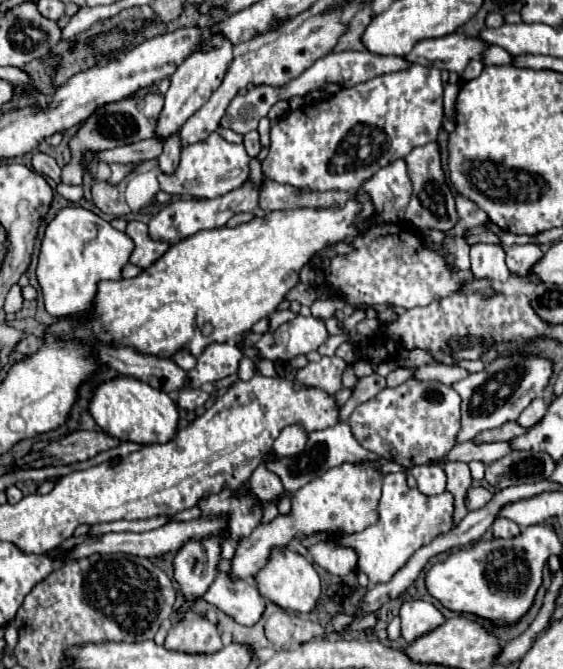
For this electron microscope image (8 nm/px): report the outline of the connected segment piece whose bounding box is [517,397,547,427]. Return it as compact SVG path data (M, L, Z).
M539 397L539 399L533 399L533 401L529 403L529 407L519 415L517 423L519 423L521 427L531 427L531 425L535 425L535 423L545 415L545 409L547 409L547 405L543 403L541 397Z

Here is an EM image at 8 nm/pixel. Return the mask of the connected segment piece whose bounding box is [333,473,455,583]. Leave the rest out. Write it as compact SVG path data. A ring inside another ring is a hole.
M391 473L383 477L383 493L377 505L379 521L359 533L337 531L333 541L341 547L351 547L357 553L357 571L367 573L371 583L389 581L421 547L433 541L437 535L447 533L453 527L453 495L449 491L427 497L419 489L409 489L405 473Z

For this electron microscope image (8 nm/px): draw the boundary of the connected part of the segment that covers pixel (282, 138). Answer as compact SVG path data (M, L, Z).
M413 63L409 69L373 77L355 87L343 87L335 95L323 97L317 103L305 105L297 111L289 111L283 119L271 127L269 155L263 161L263 177L277 183L289 183L299 189L341 189L357 191L369 177L381 167L403 159L419 145L427 145L437 139L443 121L443 83L441 71Z

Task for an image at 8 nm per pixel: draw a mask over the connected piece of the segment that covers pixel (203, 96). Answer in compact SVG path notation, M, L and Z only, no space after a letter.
M219 33L217 35L211 35L209 39L209 45L211 45L211 51L197 51L193 53L189 59L183 61L183 65L173 73L171 77L171 87L169 91L165 93L165 105L159 113L159 119L157 119L157 127L155 127L155 137L159 139L165 139L169 137L171 133L179 131L181 125L211 97L213 89L217 89L223 81L223 75L225 75L225 69L229 67L231 59L233 59L233 45L229 41L225 41L225 37L221 37Z

